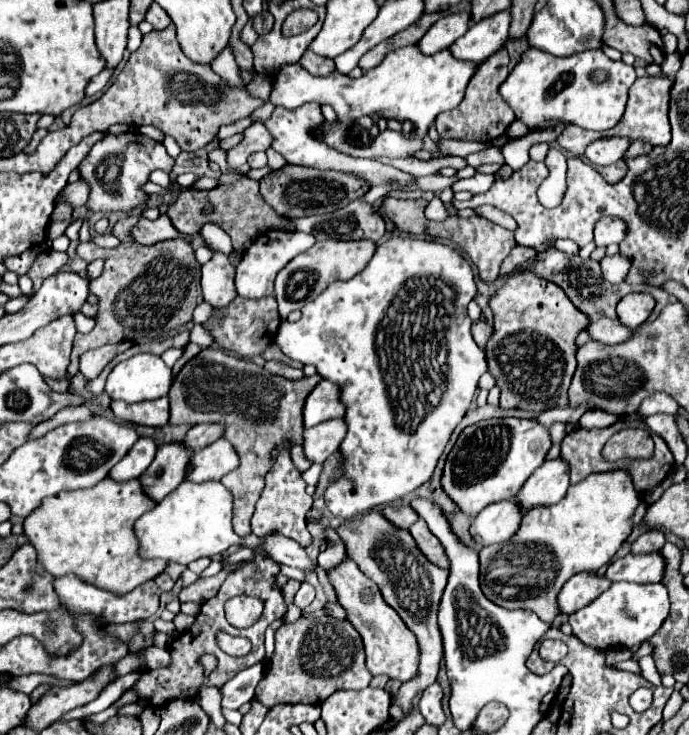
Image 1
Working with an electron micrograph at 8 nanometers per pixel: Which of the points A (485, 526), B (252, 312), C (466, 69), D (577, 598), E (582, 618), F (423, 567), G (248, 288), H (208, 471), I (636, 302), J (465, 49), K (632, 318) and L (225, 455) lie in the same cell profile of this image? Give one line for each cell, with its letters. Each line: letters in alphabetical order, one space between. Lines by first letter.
A
B
C
D
E
F
G
H L
I K
J

